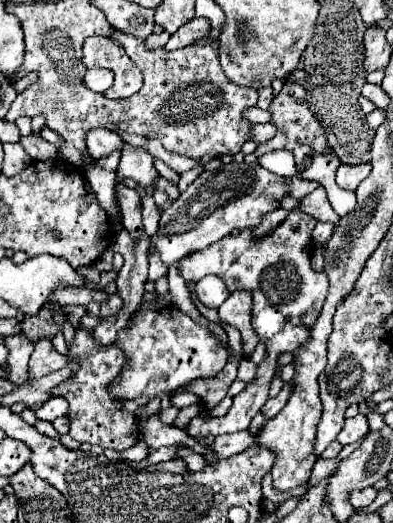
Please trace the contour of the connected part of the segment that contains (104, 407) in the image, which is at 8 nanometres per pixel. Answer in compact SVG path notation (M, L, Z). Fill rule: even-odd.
M77 327L75 337L71 341L69 361L79 361L79 369L73 373L71 379L63 381L55 387L53 395L63 395L69 401L69 435L79 443L91 443L101 445L103 449L113 451L125 451L133 447L139 441L139 425L135 413L125 413L121 409L121 401L111 397L105 387L111 383L111 379L121 371L125 357L117 347L99 347L91 333Z

